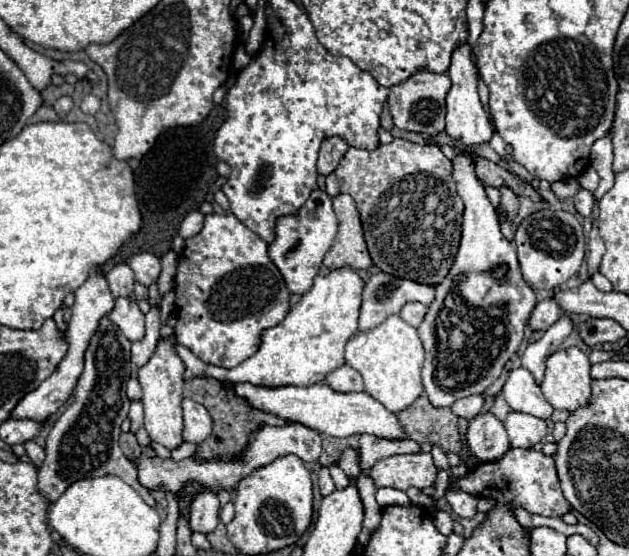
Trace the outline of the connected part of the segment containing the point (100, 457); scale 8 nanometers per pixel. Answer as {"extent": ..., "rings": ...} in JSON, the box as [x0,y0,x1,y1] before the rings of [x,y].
{"extent":[37,316,157,506],"rings":[[[105,316],[91,338],[85,352],[85,370],[73,392],[75,402],[59,416],[55,426],[47,436],[47,458],[39,468],[37,490],[47,504],[55,502],[67,486],[75,480],[89,476],[119,476],[149,504],[157,506],[151,490],[139,484],[137,468],[125,458],[119,448],[121,422],[127,418],[131,400],[125,394],[125,384],[131,374],[131,342],[121,334],[121,330]]]}

